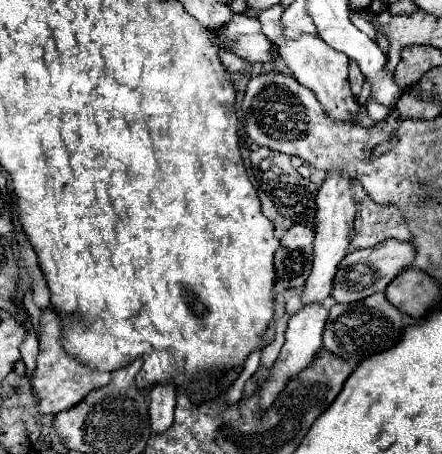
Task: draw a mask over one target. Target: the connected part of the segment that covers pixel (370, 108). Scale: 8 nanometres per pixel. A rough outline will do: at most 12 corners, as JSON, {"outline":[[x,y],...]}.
{"outline":[[374,101],[366,105],[369,117],[378,123],[390,110]]}

